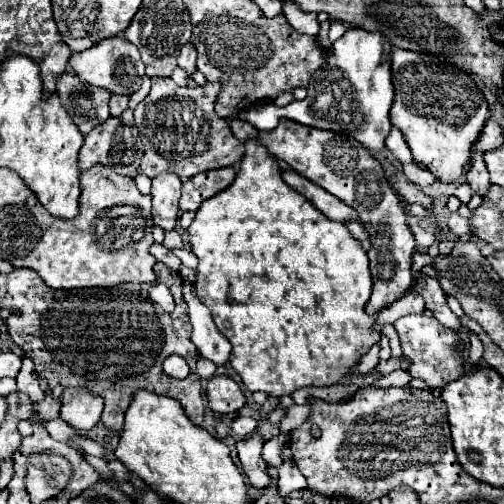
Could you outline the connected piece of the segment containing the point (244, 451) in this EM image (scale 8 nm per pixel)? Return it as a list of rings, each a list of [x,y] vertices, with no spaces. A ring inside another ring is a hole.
[[[249,435],[241,441],[237,441],[241,467],[243,467],[245,475],[249,477],[249,483],[255,489],[265,489],[271,481],[267,475],[267,463],[261,459],[261,449],[263,449],[263,437],[261,435]]]

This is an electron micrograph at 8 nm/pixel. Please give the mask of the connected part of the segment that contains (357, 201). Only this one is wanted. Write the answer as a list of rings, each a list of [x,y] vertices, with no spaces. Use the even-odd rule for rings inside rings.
[[[283,119],[273,131],[259,131],[259,141],[267,147],[269,155],[285,161],[293,171],[301,173],[357,211],[359,221],[371,239],[369,269],[373,277],[373,293],[365,311],[373,315],[397,301],[399,295],[405,293],[413,283],[411,257],[415,239],[407,227],[407,215],[401,207],[401,201],[391,189],[381,163],[375,157],[371,161],[371,153],[355,139],[349,139],[349,135],[303,127],[287,119]]]

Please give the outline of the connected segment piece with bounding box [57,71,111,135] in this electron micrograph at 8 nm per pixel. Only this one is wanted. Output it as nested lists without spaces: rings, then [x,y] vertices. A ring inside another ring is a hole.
[[[69,71],[57,81],[57,95],[83,135],[109,119],[109,91],[81,83]]]

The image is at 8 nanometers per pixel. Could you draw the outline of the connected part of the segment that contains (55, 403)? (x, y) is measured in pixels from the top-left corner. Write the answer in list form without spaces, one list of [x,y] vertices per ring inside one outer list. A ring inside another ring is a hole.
[[[47,391],[45,399],[41,403],[35,403],[33,409],[41,419],[55,419],[55,417],[59,417],[59,399],[53,399]]]

